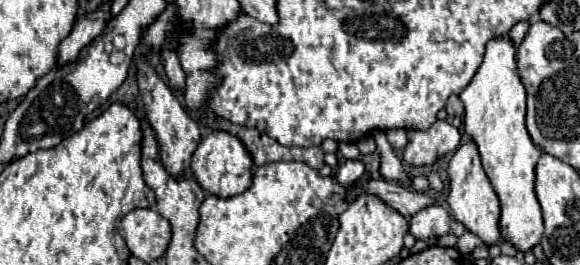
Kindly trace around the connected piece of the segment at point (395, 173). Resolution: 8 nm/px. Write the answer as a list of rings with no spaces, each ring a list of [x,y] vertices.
[[[373,130],[371,136],[377,140],[377,152],[381,154],[381,168],[379,168],[381,176],[387,178],[387,180],[399,180],[399,182],[409,184],[409,178],[403,172],[403,164],[397,158],[397,154],[393,152],[393,148],[387,144],[383,130]]]

